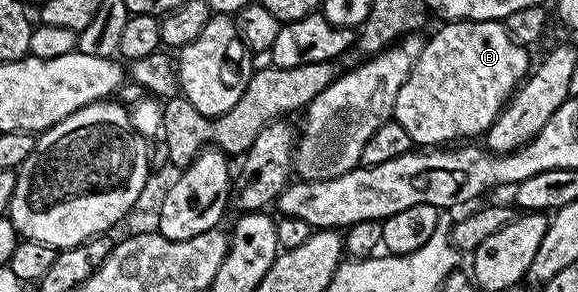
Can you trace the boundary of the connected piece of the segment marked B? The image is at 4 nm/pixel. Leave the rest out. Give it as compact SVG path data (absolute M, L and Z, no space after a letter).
M460 19L442 26L432 39L424 42L395 102L394 122L409 133L412 144L423 149L451 145L454 139L467 141L470 135L486 133L532 66L528 48L517 45L500 20Z

